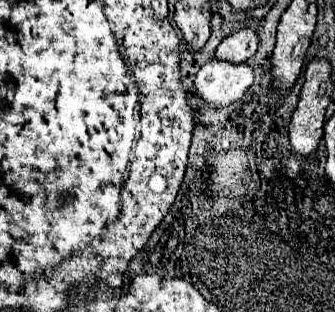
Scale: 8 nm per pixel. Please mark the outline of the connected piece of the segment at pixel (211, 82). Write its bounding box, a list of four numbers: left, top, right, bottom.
[194,60,254,106]

